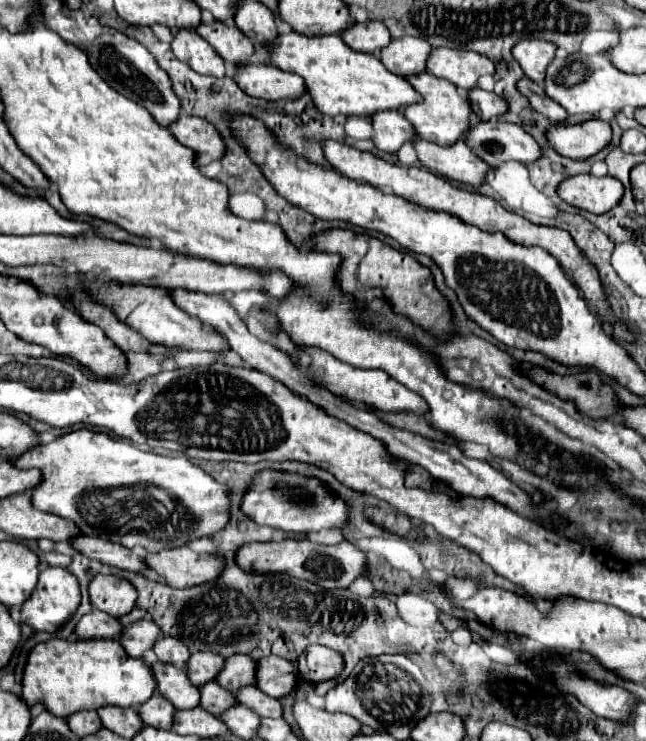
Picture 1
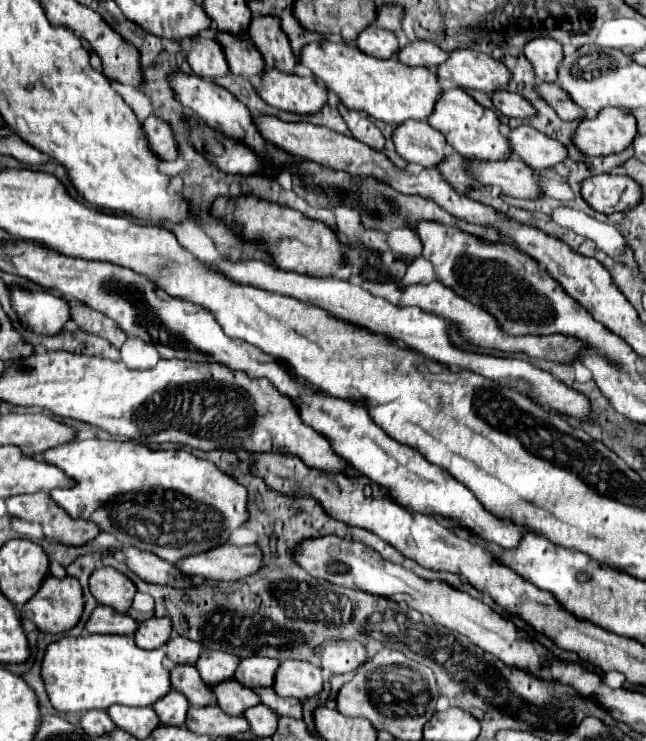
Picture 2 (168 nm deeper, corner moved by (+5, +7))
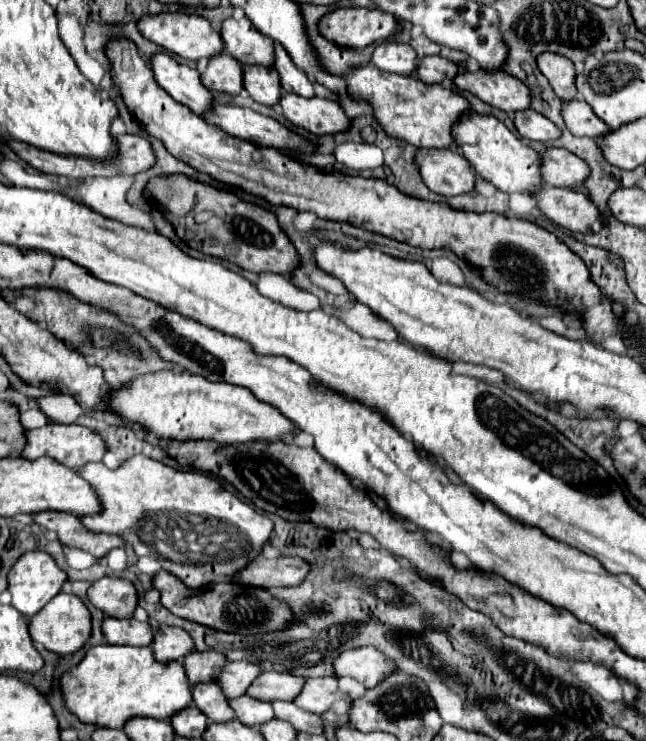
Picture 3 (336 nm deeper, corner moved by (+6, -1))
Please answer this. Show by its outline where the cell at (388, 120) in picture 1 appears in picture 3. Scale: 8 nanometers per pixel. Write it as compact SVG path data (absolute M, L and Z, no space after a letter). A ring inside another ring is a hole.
M419 148L415 162L423 176L423 182L441 196L471 194L477 174L471 164L457 150Z

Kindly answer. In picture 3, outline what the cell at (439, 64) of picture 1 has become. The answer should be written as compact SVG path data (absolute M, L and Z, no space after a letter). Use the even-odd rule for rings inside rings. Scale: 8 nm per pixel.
M461 72L455 76L453 84L503 112L529 108L529 88L507 72Z

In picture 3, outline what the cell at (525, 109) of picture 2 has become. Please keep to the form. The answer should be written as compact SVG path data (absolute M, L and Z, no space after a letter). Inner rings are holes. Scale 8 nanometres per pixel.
M531 108L529 112L515 112L515 126L523 138L529 138L535 142L549 142L561 136L561 130L549 118L541 116Z

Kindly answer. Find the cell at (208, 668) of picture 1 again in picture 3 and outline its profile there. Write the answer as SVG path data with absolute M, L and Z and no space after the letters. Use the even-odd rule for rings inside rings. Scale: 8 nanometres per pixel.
M247 660L229 662L229 664L225 664L225 672L221 674L219 684L227 698L239 698L247 692L247 688L253 684L253 680L259 674L261 674L261 668Z

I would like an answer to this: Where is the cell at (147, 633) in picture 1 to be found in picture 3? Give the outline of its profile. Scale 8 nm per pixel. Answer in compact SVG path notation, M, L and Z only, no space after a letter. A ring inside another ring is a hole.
M161 626L155 634L151 648L157 660L169 662L169 660L183 660L187 654L195 650L195 644L185 630L175 626Z

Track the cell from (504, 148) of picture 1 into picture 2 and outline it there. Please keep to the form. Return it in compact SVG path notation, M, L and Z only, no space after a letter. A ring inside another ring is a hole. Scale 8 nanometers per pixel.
M526 124L510 128L506 138L510 150L526 160L530 168L552 168L566 158L566 148L562 144Z

